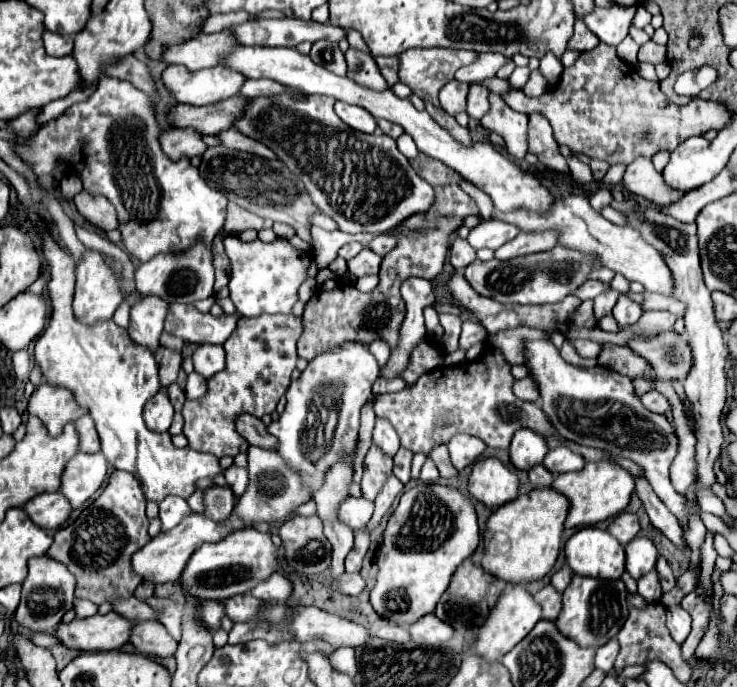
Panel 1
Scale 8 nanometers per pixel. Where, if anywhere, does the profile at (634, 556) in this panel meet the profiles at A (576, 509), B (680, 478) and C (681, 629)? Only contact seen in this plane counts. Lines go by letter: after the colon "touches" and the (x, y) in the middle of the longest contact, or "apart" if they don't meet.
A: apart
B: apart
C: apart

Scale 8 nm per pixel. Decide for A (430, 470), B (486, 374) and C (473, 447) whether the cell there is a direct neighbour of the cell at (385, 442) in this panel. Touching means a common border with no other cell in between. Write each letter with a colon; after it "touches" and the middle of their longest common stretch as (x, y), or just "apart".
A: apart
B: touches (392, 426)
C: apart

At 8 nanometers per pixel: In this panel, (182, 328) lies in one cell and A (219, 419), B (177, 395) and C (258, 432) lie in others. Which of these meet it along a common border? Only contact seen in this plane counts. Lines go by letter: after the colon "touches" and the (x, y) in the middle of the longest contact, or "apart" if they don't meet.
A: touches (232, 331)
B: apart
C: apart

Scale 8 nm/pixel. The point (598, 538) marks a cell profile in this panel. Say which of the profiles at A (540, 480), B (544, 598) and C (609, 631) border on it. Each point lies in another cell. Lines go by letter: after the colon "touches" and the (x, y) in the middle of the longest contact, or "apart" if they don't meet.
A: apart
B: apart
C: touches (596, 576)

